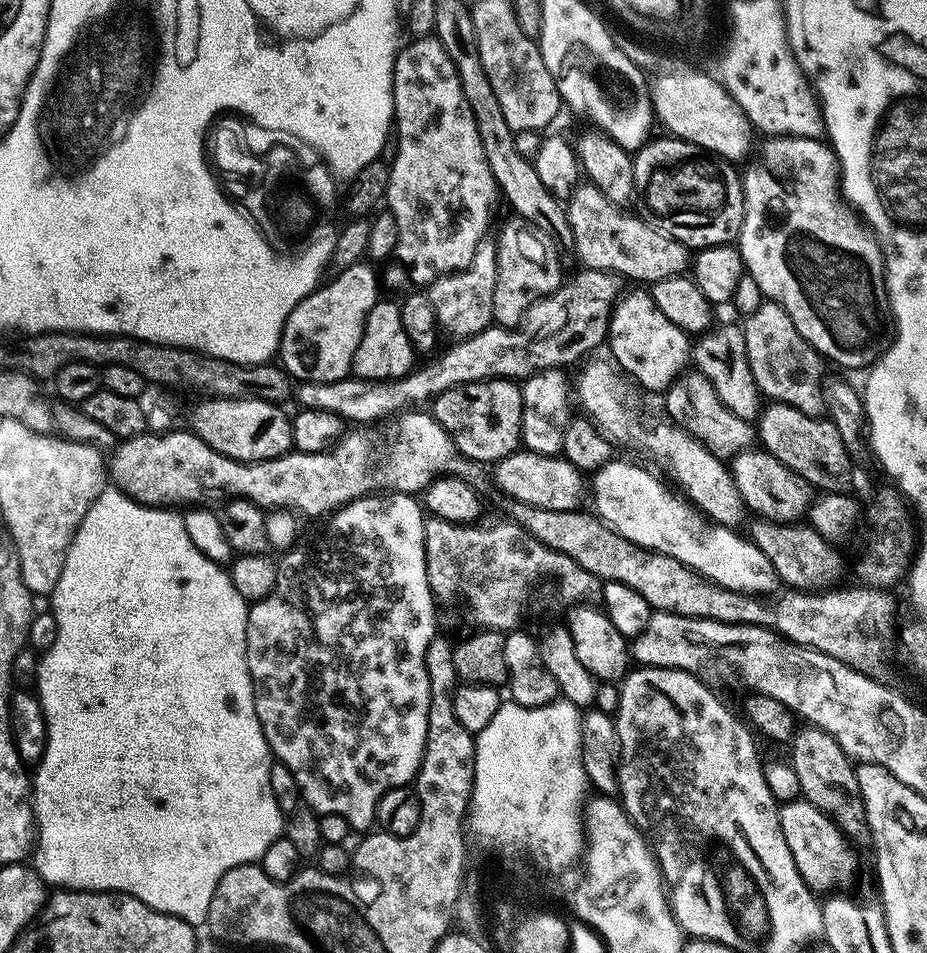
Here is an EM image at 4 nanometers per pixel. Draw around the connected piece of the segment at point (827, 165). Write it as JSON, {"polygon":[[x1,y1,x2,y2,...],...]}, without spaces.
{"polygon":[[769,135,765,140,768,141,761,146,760,153,758,153,758,148,755,155,747,161,747,164,749,163,748,169,743,169,742,172,744,217,742,218,742,230,738,237,738,247,745,273,753,276,754,281,758,284,758,290,761,291,764,298,767,298,771,303,782,306,782,310,786,310,786,314,790,314,794,326,798,326,798,334,802,334,802,338,806,338,808,345,816,349,825,361,833,360,834,363,841,364,844,368,867,369,877,360,890,340,890,309,888,291,884,281,884,256,881,245,875,235,861,222,861,219,846,207,838,189,840,167,836,163,836,153,823,139,810,136]]}

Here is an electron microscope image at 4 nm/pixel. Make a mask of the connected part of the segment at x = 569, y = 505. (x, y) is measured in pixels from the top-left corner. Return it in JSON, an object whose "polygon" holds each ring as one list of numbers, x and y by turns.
{"polygon":[[517,450,506,458,495,461,492,470,497,486,509,496,509,501,529,504,531,508,577,511,581,505,580,491,583,488,585,491,586,488,586,480,582,473,569,460,560,456,542,456,537,452]]}

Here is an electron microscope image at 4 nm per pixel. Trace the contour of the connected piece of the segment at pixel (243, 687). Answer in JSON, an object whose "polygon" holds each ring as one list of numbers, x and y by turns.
{"polygon":[[115,486,105,487,102,495,90,506,86,518,78,526,74,534,71,546,62,566,62,574,50,593,50,611,52,617,58,622,58,634,54,638,54,652,62,652,62,686,64,686,64,704,66,704,66,718,72,718,72,752,74,752,74,772,80,772,80,782,84,782,84,806,94,806,94,872,86,872,86,878,80,880,70,880,74,882,74,890,79,890,83,884,86,886,104,886,104,892,125,892,128,896,138,898,146,906,150,906,159,912,165,912,167,916,177,916,190,925,200,926,207,921,210,910,210,898,214,898,214,890,222,878,230,870,234,870,243,864,255,864,266,854,266,850,278,839,281,839,284,831,285,813,280,811,278,802,274,802,274,790,270,790,270,770,274,763,274,757,268,748,268,743,264,737,262,726,258,722,258,714,254,710,254,685,250,666,246,658,246,626,248,625,249,601,234,590,234,582,231,575,221,565,216,564,194,542,190,542,190,534,186,534,184,517,179,511,168,506,149,506,140,504,133,500,131,496,120,491]]}

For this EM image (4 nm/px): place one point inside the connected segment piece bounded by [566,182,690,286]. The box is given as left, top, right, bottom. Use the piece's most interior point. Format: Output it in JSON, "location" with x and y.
{"location":[606,238]}

